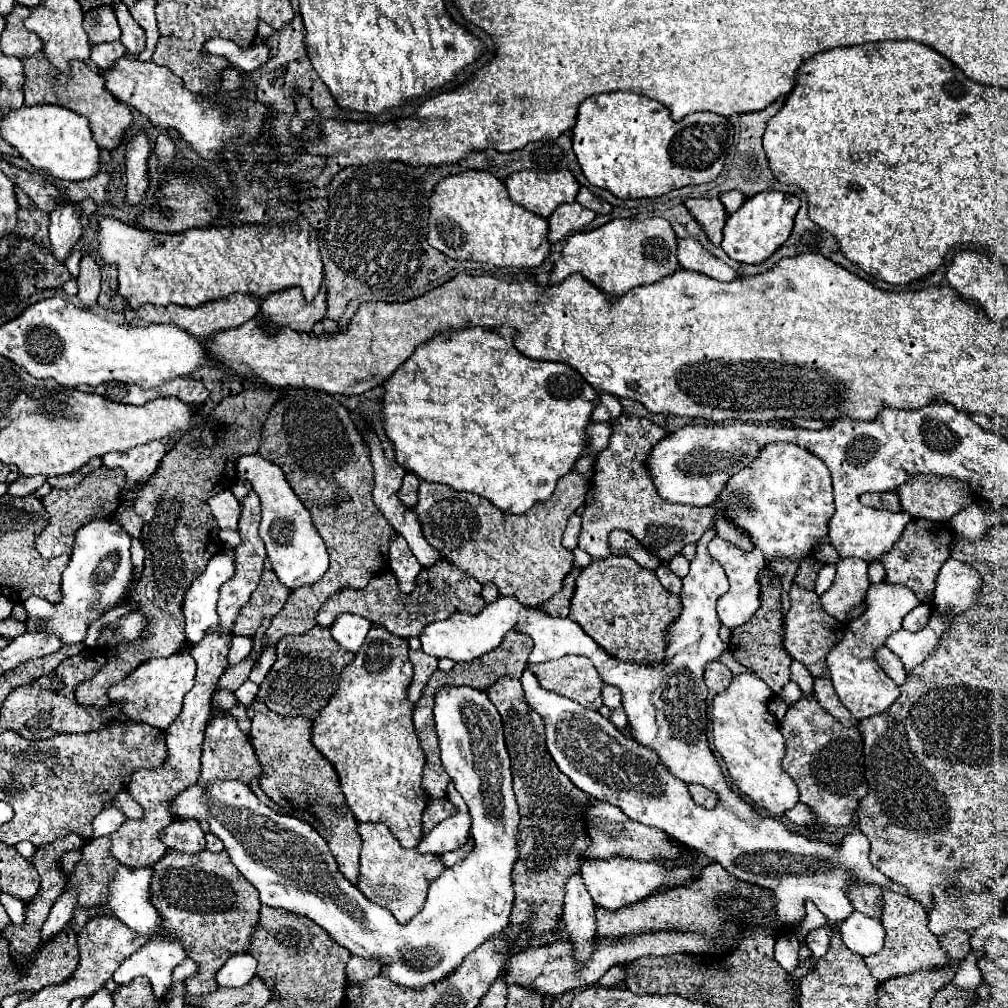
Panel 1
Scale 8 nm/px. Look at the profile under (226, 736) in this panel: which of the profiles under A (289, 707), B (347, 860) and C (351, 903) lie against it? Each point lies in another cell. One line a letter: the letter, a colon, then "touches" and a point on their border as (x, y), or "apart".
A: apart
B: touches (257, 756)
C: touches (222, 780)

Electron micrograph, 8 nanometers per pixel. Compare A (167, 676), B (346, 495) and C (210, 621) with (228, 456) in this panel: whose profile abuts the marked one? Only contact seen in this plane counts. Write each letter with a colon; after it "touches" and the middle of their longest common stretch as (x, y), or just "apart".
A: touches (135, 669)
B: touches (267, 418)
C: touches (187, 590)

